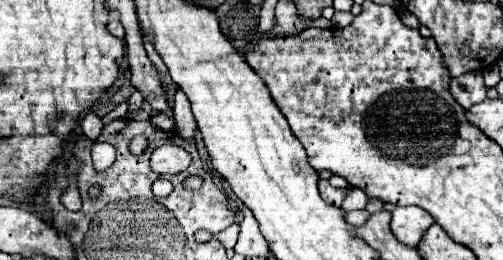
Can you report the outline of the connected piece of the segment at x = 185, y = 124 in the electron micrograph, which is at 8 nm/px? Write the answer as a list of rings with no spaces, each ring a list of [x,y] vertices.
[[[177,88],[175,92],[175,106],[173,106],[173,116],[175,116],[175,122],[177,122],[177,128],[179,128],[179,136],[183,138],[191,138],[195,136],[195,118],[191,114],[191,106],[189,106],[189,100],[187,96],[183,94],[183,90]]]

